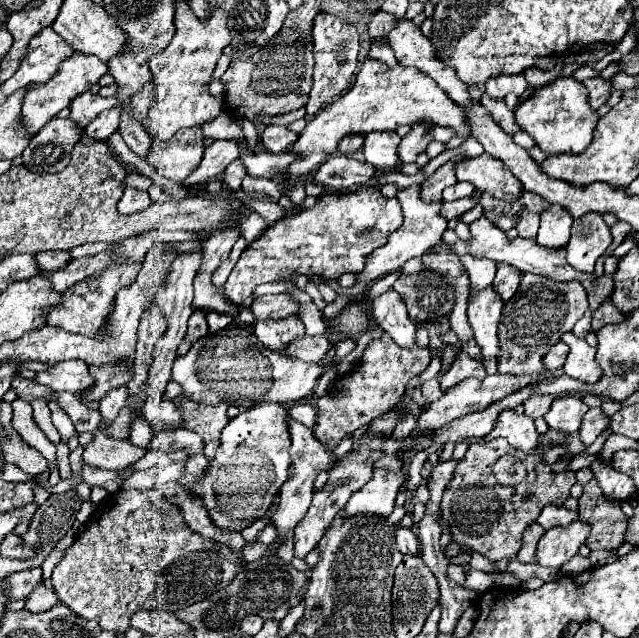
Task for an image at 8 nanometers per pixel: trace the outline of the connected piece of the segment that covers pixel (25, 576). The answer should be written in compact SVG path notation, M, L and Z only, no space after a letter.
M27 568L27 570L21 570L21 572L15 572L15 574L9 574L9 580L7 580L7 594L13 598L13 600L19 600L19 598L27 598L41 582L41 568Z

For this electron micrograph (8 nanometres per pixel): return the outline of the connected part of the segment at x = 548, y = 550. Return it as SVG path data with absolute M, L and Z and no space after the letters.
M575 520L565 528L547 530L537 546L537 564L559 568L569 562L589 536L589 524Z

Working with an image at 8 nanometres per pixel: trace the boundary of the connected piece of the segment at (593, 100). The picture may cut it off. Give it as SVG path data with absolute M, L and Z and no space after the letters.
M601 76L587 78L587 80L583 80L583 84L585 84L585 88L589 90L589 104L591 104L593 110L601 108L601 106L609 100L609 96L611 96L611 92L613 92L611 80L605 80L605 78L601 78Z

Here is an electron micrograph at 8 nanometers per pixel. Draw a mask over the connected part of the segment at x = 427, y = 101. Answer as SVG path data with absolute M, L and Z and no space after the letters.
M367 58L357 74L353 88L339 100L325 106L311 122L307 122L299 140L289 148L299 156L299 160L293 166L289 166L289 176L311 174L319 164L325 162L327 156L331 156L337 150L339 140L347 134L395 130L403 124L411 126L415 122L425 122L425 120L437 126L447 126L457 136L465 136L465 138L471 136L465 124L463 108L453 104L445 96L445 92L437 84L433 84L429 76L417 72L417 68L405 68L401 64L397 64L395 68L387 68L379 60Z

